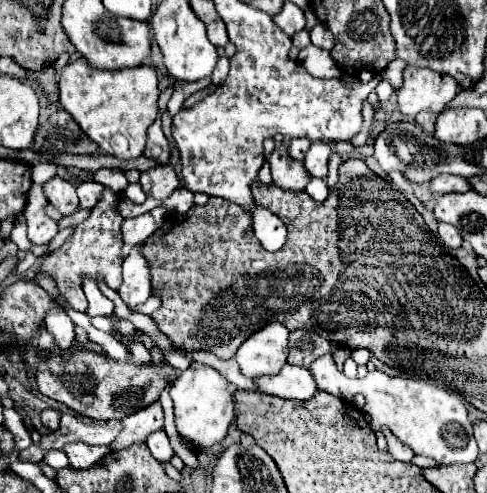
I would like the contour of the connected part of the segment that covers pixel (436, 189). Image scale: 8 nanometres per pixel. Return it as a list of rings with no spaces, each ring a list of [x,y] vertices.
[[[436,175],[430,179],[430,193],[444,195],[444,193],[466,193],[470,191],[468,181],[456,175]]]

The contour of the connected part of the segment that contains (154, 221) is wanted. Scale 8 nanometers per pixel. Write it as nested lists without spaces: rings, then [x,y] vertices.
[[[156,207],[140,217],[134,219],[124,219],[122,221],[122,259],[130,255],[130,249],[136,245],[142,245],[156,229],[162,227],[162,219],[166,215],[164,207]]]

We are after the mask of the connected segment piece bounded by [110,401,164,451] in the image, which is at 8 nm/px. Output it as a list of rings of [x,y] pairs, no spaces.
[[[156,401],[138,413],[122,419],[122,433],[110,443],[112,451],[120,451],[136,441],[146,441],[146,437],[164,427],[164,411],[162,405]]]

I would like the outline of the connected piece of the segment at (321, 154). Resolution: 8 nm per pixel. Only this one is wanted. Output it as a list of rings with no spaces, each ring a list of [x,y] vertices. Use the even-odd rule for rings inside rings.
[[[312,143],[308,153],[304,155],[304,165],[306,171],[314,177],[326,179],[328,175],[328,157],[330,157],[330,147],[326,143]]]

